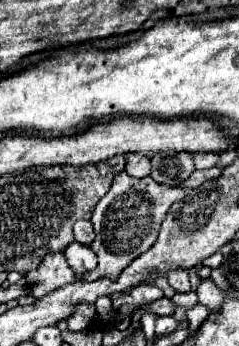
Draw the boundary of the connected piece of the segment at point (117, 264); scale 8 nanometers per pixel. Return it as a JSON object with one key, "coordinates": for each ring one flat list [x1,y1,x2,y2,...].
{"coordinates":[[126,172,116,174,110,190,92,212,96,238,90,248,98,256,98,274,108,280,116,280,120,272,134,260,134,254,128,250,148,250,158,236,168,208,172,206,172,202,180,200,180,196,186,196,182,188,158,184,150,176,138,180,128,176]]}

